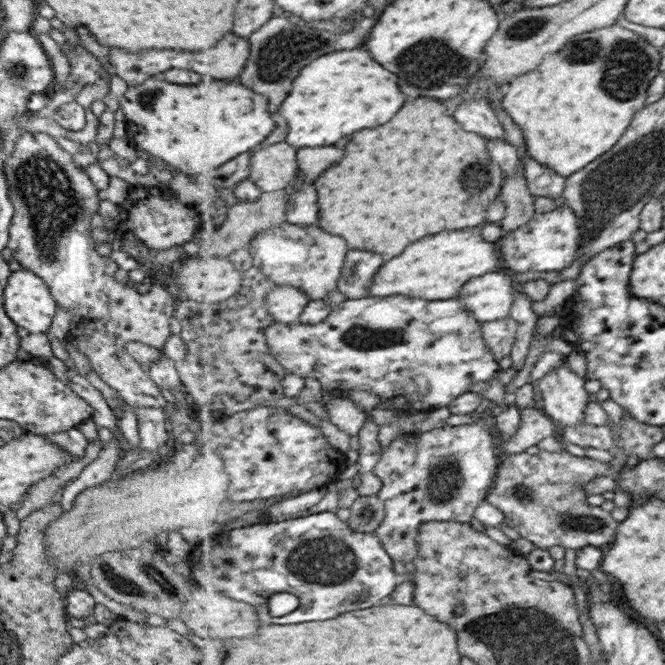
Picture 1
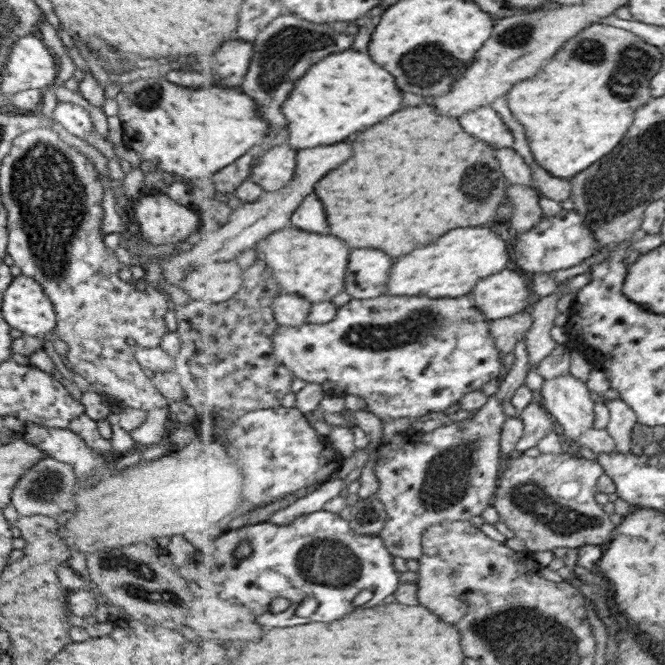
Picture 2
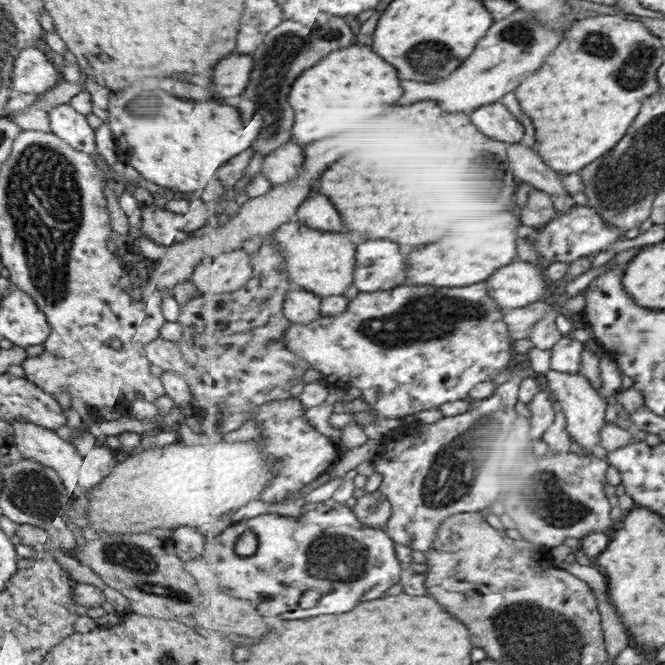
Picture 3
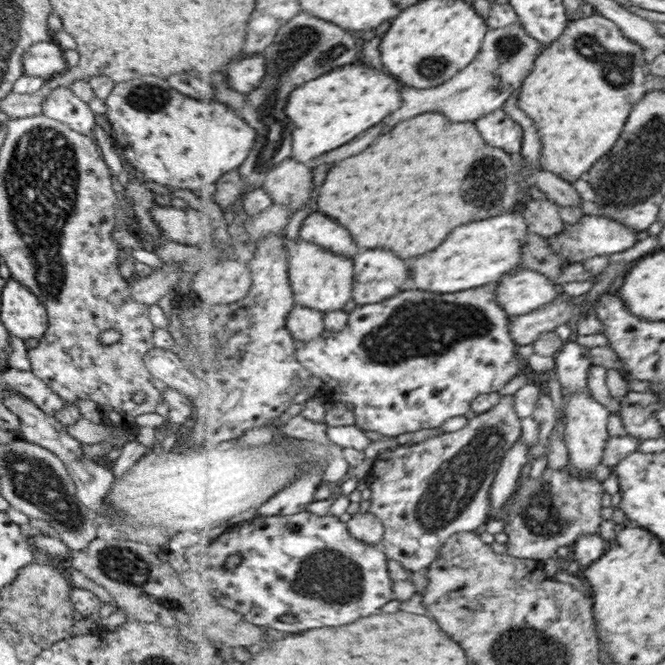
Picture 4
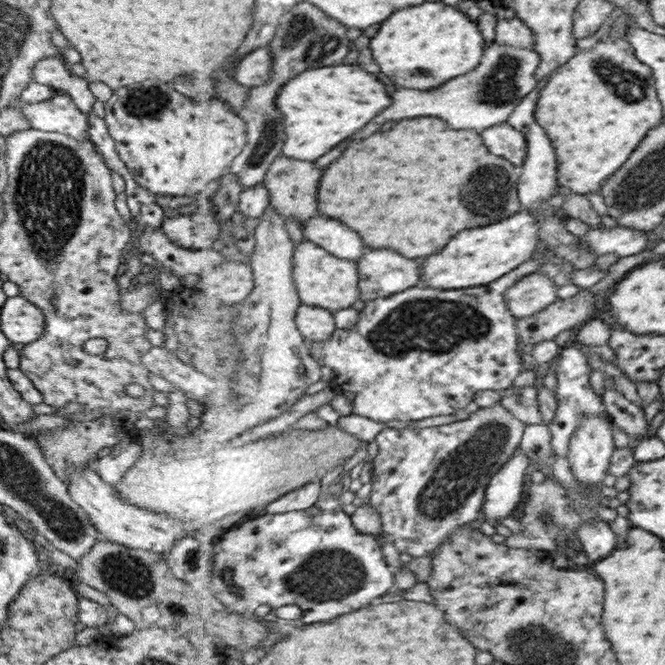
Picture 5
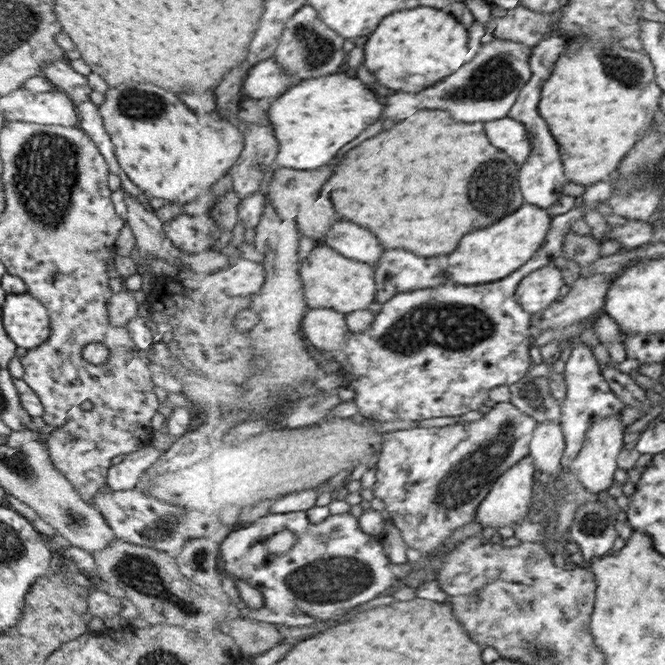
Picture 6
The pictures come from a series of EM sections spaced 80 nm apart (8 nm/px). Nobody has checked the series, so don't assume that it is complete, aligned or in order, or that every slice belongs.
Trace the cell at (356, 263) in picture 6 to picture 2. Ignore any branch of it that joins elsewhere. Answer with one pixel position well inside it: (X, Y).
(317, 266)

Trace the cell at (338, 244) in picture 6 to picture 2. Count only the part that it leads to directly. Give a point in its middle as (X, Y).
(311, 216)

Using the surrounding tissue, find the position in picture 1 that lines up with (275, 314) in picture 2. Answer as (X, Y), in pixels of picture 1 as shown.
(275, 314)

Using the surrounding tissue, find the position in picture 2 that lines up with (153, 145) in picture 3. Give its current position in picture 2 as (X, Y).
(157, 136)

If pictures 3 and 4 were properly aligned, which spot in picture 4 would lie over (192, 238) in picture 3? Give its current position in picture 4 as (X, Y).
(186, 249)

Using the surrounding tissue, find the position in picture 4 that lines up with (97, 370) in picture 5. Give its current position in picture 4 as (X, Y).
(106, 373)

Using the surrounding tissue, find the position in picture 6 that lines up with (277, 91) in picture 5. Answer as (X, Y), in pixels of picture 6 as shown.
(274, 101)

